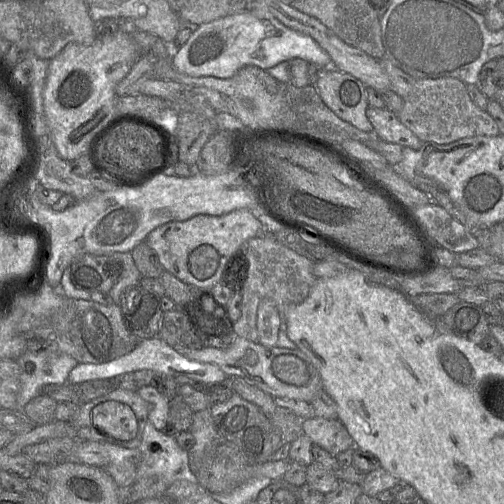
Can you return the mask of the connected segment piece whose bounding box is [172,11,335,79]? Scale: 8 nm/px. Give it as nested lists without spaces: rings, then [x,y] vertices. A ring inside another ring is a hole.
[[[247,11],[201,24],[184,45],[172,46],[174,68],[192,77],[228,79],[245,66],[268,70],[294,58],[335,69],[329,54],[310,36],[286,27],[275,18],[258,18]]]

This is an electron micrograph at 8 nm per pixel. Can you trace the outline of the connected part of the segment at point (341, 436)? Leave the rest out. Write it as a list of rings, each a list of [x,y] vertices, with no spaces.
[[[314,416],[302,420],[303,434],[333,456],[354,446],[354,439],[338,419]]]

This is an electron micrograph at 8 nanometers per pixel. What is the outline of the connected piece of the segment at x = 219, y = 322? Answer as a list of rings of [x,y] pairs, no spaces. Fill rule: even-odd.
[[[201,292],[198,298],[183,305],[182,311],[188,313],[193,327],[207,336],[223,337],[233,333],[234,324],[210,292]]]

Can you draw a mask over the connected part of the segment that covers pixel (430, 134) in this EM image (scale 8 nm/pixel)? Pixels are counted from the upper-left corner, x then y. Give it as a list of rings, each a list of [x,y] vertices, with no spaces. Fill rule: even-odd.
[[[457,78],[415,79],[411,93],[404,98],[398,119],[422,142],[449,144],[473,136],[500,134],[495,120],[471,100],[466,84]]]

